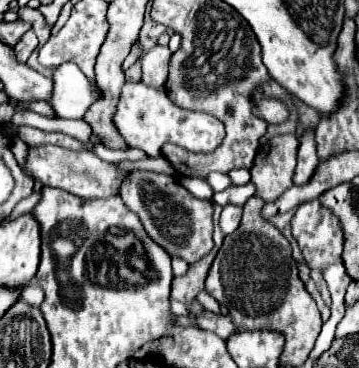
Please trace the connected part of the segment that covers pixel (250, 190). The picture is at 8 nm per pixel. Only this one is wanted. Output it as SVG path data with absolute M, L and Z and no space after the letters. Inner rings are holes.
M249 182L243 186L232 185L222 192L216 192L213 195L213 200L222 207L229 203L243 206L255 194L256 187Z

